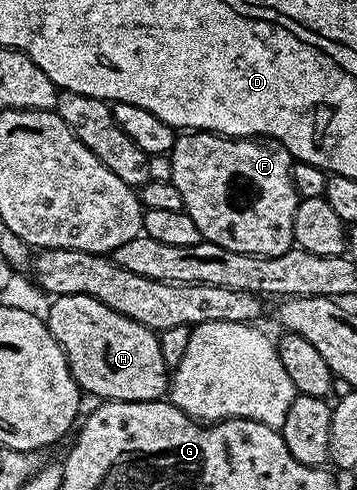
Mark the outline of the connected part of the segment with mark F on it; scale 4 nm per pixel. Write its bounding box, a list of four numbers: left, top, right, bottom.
[171,131,297,257]

